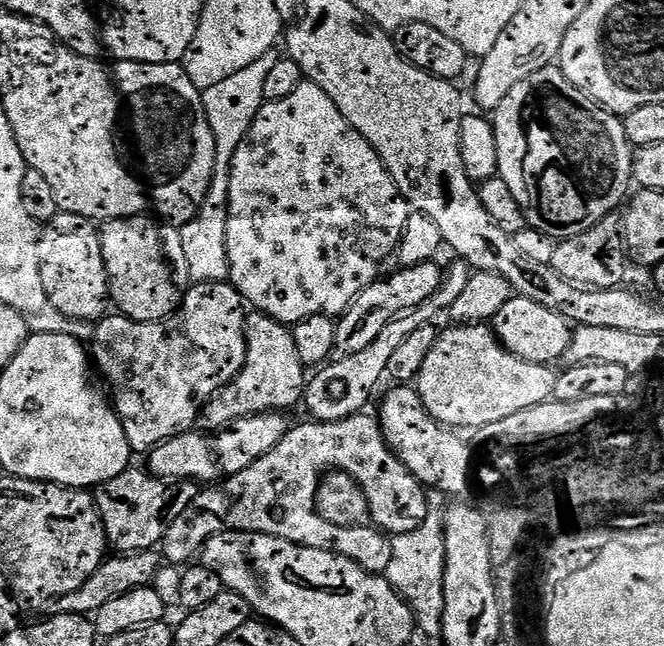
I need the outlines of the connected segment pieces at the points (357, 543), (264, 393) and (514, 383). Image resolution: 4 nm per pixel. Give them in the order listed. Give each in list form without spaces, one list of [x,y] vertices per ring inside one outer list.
[[[375,415],[351,416],[342,422],[307,422],[289,427],[288,432],[254,466],[246,466],[242,474],[213,483],[189,499],[186,510],[170,522],[162,541],[162,556],[169,565],[188,566],[203,553],[204,544],[223,532],[257,532],[277,536],[286,542],[330,550],[356,560],[367,570],[387,573],[392,554],[391,537],[414,530],[428,517],[429,493],[414,478],[399,457],[392,452]]]
[[[255,310],[249,311],[247,318],[248,358],[235,379],[204,405],[196,419],[199,431],[222,432],[242,418],[263,412],[284,414],[289,411],[287,408],[299,405],[304,399],[306,369],[302,358],[298,358],[291,327]]]
[[[457,324],[441,331],[434,342],[434,350],[426,357],[426,363],[416,376],[414,387],[422,398],[426,410],[439,424],[446,424],[453,430],[464,428],[484,428],[502,422],[502,418],[510,418],[510,414],[518,414],[526,410],[526,406],[534,406],[538,402],[552,399],[557,373],[547,364],[531,364],[514,354],[510,354],[500,345],[488,324]]]

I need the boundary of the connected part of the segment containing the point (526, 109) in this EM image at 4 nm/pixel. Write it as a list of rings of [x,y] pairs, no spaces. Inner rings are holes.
[[[559,67],[543,68],[526,78],[526,82],[518,82],[506,94],[506,102],[496,108],[494,123],[498,138],[498,176],[510,186],[510,194],[514,194],[524,211],[527,227],[542,230],[542,234],[550,234],[557,242],[569,240],[609,219],[612,211],[625,203],[628,187],[634,184],[634,149],[626,138],[623,119],[578,90]]]

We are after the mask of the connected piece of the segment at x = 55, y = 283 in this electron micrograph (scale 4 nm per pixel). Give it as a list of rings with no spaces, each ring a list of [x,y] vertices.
[[[59,212],[40,242],[40,269],[46,298],[66,318],[99,322],[109,315],[112,295],[102,258],[100,228],[78,214]]]

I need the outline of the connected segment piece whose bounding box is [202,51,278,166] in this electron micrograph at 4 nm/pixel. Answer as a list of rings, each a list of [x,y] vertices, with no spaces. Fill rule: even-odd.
[[[275,51],[267,52],[262,58],[258,58],[258,62],[250,62],[250,66],[246,66],[246,70],[238,70],[238,74],[230,74],[230,78],[225,78],[223,82],[217,82],[215,86],[203,89],[204,109],[216,139],[217,165],[231,165],[236,151],[254,122],[254,118],[260,113],[260,108],[266,102],[264,91],[268,89],[270,70],[276,64],[277,59]]]

